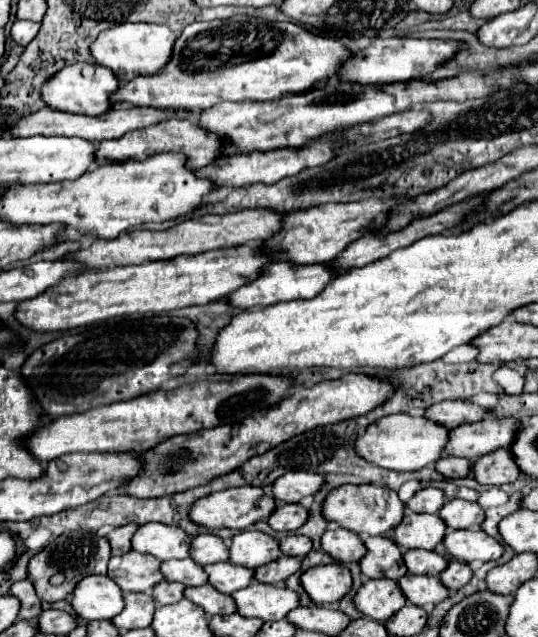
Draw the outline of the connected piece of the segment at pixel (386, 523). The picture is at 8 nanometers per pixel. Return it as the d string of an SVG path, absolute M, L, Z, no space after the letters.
M344 484L336 490L332 490L324 502L324 518L330 522L340 524L346 530L352 530L356 534L368 534L368 536L382 536L388 530L396 528L404 518L406 504L398 498L398 492L388 486L376 486L376 484L362 484L352 486Z

